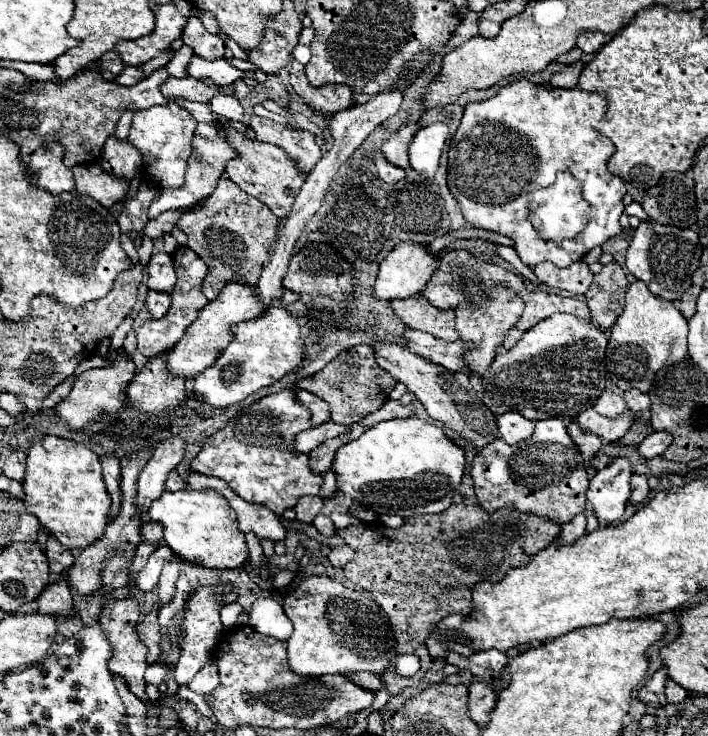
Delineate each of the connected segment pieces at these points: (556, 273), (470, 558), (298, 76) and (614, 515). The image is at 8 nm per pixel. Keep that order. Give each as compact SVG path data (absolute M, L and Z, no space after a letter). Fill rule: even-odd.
M584 260L574 262L566 268L558 268L556 264L550 262L542 262L534 266L534 274L550 288L558 288L558 290L566 290L572 296L582 296L586 294L586 290L592 284L592 270L588 268L588 264Z
M470 474L462 478L460 488L452 498L452 506L442 514L410 516L400 528L388 528L380 522L350 524L342 530L334 530L336 536L354 550L354 558L342 568L344 576L368 590L374 600L384 608L392 626L398 650L416 652L421 659L420 670L412 678L400 678L390 670L384 674L388 696L398 696L408 686L418 686L431 667L431 658L425 639L438 620L452 612L466 614L472 610L472 584L488 580L500 582L508 568L528 564L532 554L544 550L562 526L552 520L542 520L530 512L518 512L518 508L498 508L498 512L486 512L474 494L474 482Z
M296 60L292 62L290 84L312 108L316 108L322 114L338 112L338 110L346 110L354 106L350 88L346 88L344 84L326 84L322 88L312 86L304 74L304 66Z
M614 458L608 466L600 468L594 478L590 478L588 502L600 522L618 522L624 514L630 496L630 476L632 464L628 458Z

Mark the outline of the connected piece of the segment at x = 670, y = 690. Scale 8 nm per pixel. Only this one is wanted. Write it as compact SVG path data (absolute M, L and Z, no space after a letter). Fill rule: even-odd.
M668 680L668 684L666 684L666 698L672 704L680 704L686 698L686 690L682 686L678 686L674 680Z

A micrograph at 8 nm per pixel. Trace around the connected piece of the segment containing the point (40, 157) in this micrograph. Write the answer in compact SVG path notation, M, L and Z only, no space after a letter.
M48 144L32 154L28 168L34 172L32 182L38 188L46 188L52 194L74 190L74 174L62 162L62 144Z

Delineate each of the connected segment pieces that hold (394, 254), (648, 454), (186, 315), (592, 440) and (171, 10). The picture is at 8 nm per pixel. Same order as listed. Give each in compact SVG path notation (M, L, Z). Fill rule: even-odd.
M406 242L398 244L380 264L380 274L374 284L374 296L378 300L394 300L394 298L410 298L414 294L420 294L422 288L428 284L430 274L434 274L438 268L438 254L430 254L424 244L418 242Z
M652 432L650 436L644 438L644 442L638 446L638 450L644 458L654 458L658 454L664 454L664 450L672 444L672 440L674 438L666 432Z
M178 246L172 254L172 264L174 264L178 280L172 292L172 306L168 314L158 320L146 320L138 330L138 352L146 358L174 348L174 344L182 338L186 328L198 318L198 312L208 304L208 300L202 294L202 280L206 276L206 264L200 260L200 256L188 246Z
M568 422L568 434L572 436L572 440L578 444L584 462L590 462L592 458L596 458L596 452L602 448L602 440L598 436L594 436L592 432L582 432L582 428L578 428L578 424Z
M172 2L156 4L154 16L156 16L156 26L152 34L148 34L146 38L124 40L116 44L114 50L120 54L120 60L124 66L142 66L148 60L156 58L160 52L166 52L170 42L180 38L188 20L176 10Z

